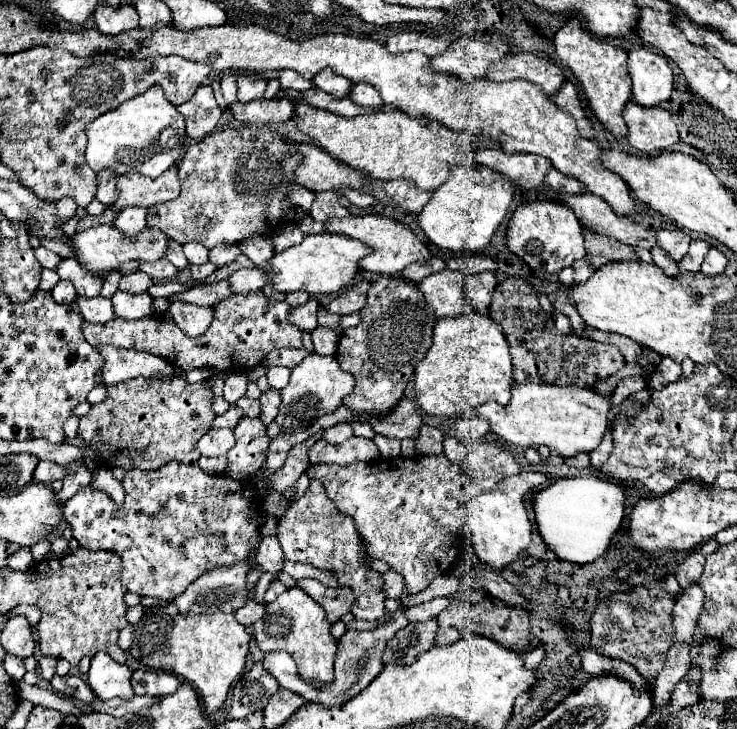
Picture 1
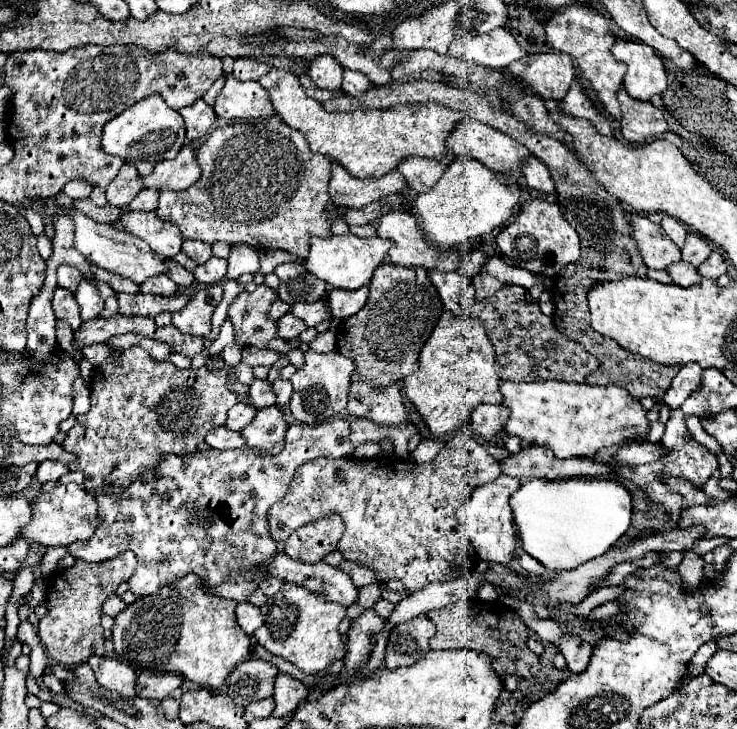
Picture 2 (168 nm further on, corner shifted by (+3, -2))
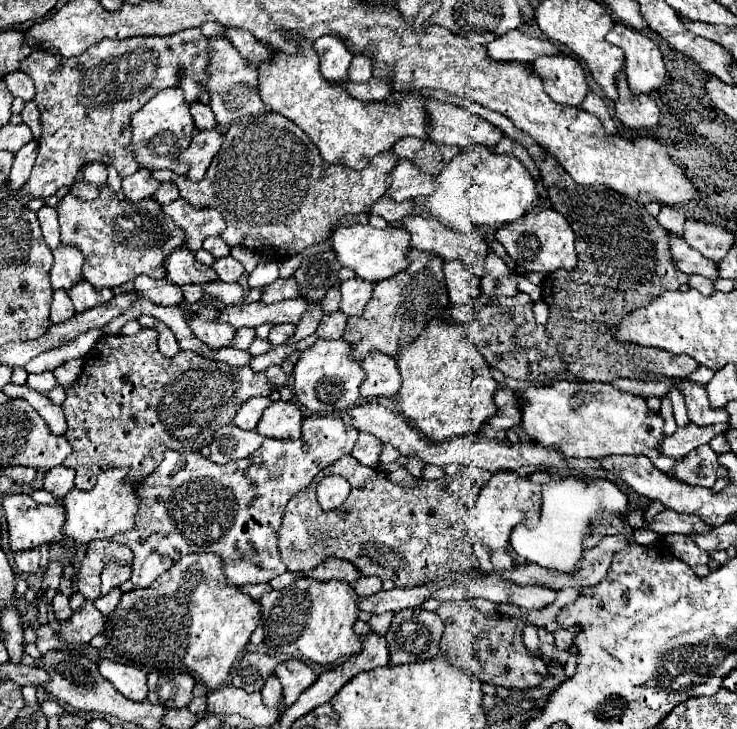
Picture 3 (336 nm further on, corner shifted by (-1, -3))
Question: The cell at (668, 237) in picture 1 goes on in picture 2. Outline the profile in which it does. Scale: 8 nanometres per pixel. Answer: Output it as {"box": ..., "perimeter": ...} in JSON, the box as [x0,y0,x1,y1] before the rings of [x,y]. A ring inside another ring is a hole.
{"box":[661,217,687,247],"perimeter":[[[663,217],[663,221],[661,221],[661,227],[663,227],[663,231],[669,235],[669,239],[677,245],[677,247],[683,247],[685,245],[685,237],[687,237],[687,229],[679,223],[679,221],[675,221],[675,219],[671,219],[671,217]]]}

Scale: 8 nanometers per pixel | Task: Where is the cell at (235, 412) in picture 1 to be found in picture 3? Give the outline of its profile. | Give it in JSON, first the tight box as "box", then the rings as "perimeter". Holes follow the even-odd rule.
{"box":[235,396,271,430],"perimeter":[[[259,396],[259,398],[249,398],[249,400],[241,406],[241,410],[237,412],[235,424],[237,424],[239,428],[243,428],[243,430],[253,430],[253,428],[257,426],[257,422],[261,420],[263,410],[265,410],[269,404],[271,404],[271,400],[269,400],[269,398],[263,398],[263,396]]]}

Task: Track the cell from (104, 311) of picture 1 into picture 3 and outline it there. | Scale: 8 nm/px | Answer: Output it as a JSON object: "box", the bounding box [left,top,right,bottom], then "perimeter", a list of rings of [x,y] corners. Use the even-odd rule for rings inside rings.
{"box":[69,280,113,312],"perimeter":[[[79,280],[71,290],[69,290],[69,298],[75,306],[77,312],[107,304],[113,298],[113,292],[109,288],[97,288],[93,284],[89,284],[87,280]]]}

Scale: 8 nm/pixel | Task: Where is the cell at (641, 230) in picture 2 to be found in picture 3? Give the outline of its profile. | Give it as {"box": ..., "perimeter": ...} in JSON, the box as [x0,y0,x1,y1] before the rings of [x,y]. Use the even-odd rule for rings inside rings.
{"box":[671,236,717,280],"perimeter":[[[671,236],[671,254],[673,254],[673,262],[677,264],[677,268],[685,274],[701,274],[709,280],[717,280],[717,264],[707,260],[701,252],[693,250],[691,246],[687,246],[687,242],[679,236]]]}

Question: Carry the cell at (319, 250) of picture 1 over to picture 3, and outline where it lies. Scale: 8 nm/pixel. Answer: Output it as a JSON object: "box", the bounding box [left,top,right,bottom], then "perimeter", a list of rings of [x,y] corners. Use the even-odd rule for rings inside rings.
{"box":[333,224,409,282],"perimeter":[[[353,224],[353,226],[341,226],[333,234],[333,250],[337,252],[337,260],[353,268],[359,278],[369,282],[385,280],[409,266],[409,234],[401,226],[387,226],[385,230],[373,228],[371,224]]]}

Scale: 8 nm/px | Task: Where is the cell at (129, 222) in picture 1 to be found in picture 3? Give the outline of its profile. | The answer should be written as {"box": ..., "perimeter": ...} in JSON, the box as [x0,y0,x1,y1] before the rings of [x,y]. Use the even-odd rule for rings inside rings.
{"box":[153,182,179,204],"perimeter":[[[165,182],[165,184],[161,184],[161,188],[153,194],[153,198],[155,198],[159,204],[169,204],[169,202],[173,202],[173,200],[179,198],[177,186],[171,184],[171,182]]]}

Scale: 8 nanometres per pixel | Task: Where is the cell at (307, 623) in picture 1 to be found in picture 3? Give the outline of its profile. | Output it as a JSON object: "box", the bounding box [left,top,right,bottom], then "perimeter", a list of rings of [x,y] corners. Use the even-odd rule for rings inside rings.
{"box":[259,578,363,666],"perimeter":[[[301,578],[283,590],[265,592],[259,600],[263,610],[265,644],[275,652],[285,654],[287,658],[297,658],[321,666],[355,656],[363,648],[361,638],[353,632],[353,624],[361,612],[355,602],[357,598],[359,596],[347,582],[321,582],[313,578]]]}

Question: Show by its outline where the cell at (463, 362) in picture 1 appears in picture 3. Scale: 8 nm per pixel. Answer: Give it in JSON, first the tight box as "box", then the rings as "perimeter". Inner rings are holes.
{"box":[395,320,497,442],"perimeter":[[[429,320],[421,336],[399,348],[395,362],[401,370],[403,384],[395,396],[399,412],[417,426],[427,438],[441,442],[455,436],[477,434],[481,426],[495,416],[493,394],[497,382],[489,372],[485,358],[467,340],[461,324]]]}

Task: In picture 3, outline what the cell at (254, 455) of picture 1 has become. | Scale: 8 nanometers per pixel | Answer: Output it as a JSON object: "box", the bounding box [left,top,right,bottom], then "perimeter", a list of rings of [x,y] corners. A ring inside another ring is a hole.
{"box":[257,400,303,440],"perimeter":[[[279,400],[265,408],[263,418],[257,424],[257,432],[269,438],[297,440],[301,436],[301,422],[303,422],[301,408],[293,402]]]}

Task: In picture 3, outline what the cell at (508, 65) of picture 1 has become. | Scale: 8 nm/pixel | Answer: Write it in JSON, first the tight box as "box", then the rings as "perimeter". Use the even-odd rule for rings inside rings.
{"box":[531,54,589,108],"perimeter":[[[563,54],[541,56],[531,64],[531,68],[537,72],[537,76],[541,76],[545,92],[551,100],[581,108],[581,102],[585,100],[589,88],[585,80],[585,70],[575,58]]]}

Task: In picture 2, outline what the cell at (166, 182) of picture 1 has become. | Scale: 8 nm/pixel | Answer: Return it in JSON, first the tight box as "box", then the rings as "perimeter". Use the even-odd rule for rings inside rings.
{"box":[139,145,201,191],"perimeter":[[[185,145],[173,161],[161,161],[145,177],[139,177],[145,189],[153,191],[185,191],[201,175],[199,165],[195,163],[195,151]]]}

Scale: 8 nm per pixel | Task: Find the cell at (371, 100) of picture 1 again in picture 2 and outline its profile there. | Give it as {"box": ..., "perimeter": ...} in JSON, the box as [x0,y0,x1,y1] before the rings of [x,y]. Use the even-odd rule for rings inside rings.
{"box":[343,69,371,97],"perimeter":[[[345,69],[345,75],[343,75],[343,93],[349,95],[349,97],[357,97],[357,95],[363,95],[365,91],[371,89],[371,81],[365,73],[361,71],[351,71],[351,69]]]}

